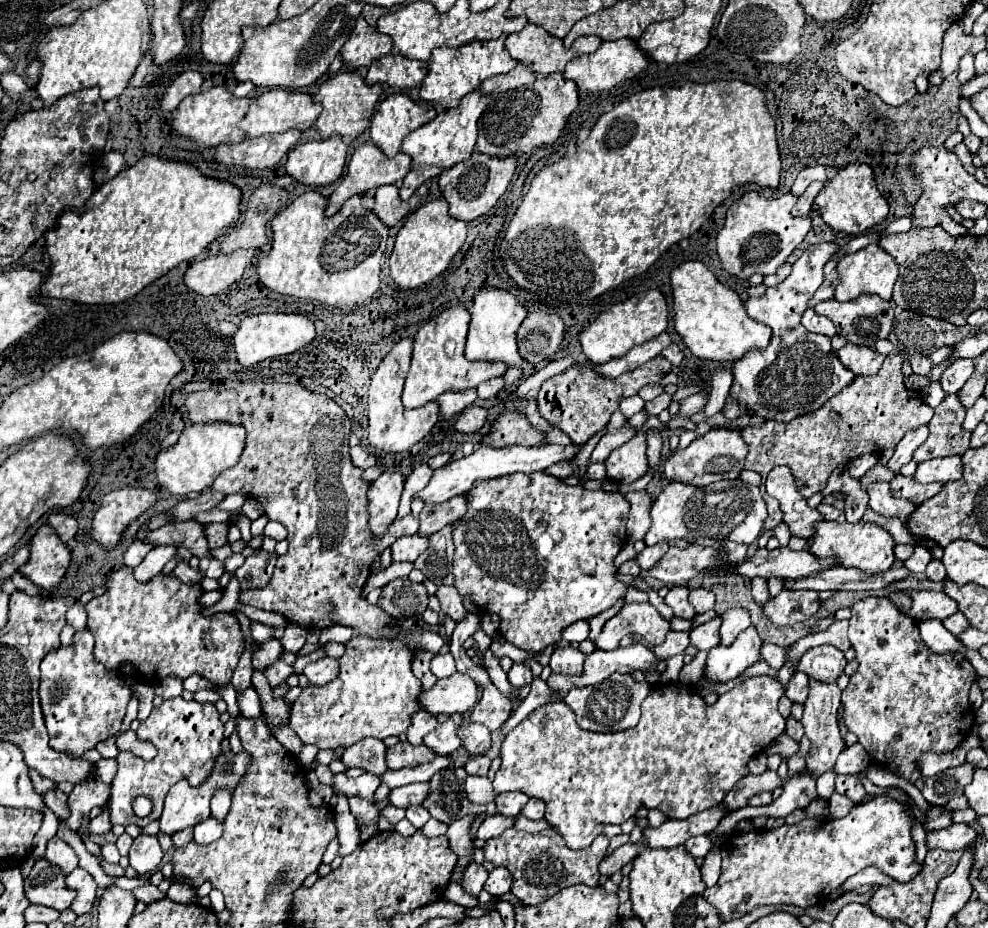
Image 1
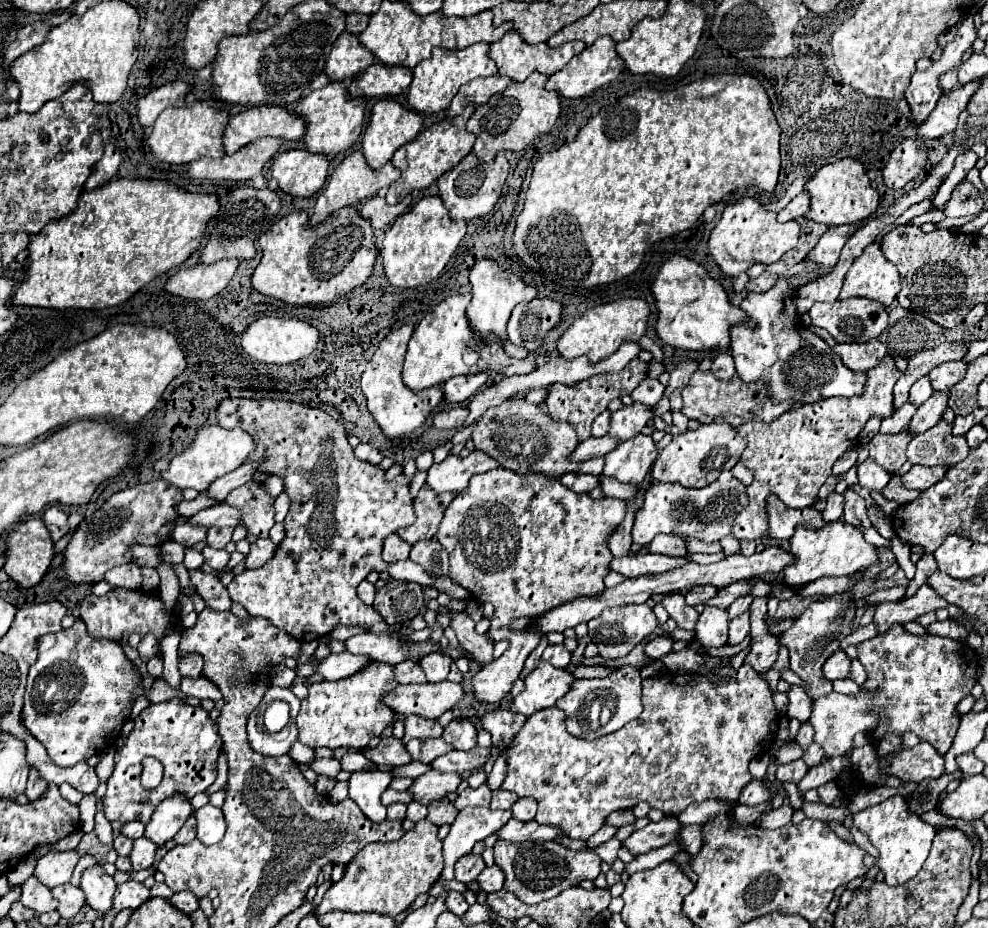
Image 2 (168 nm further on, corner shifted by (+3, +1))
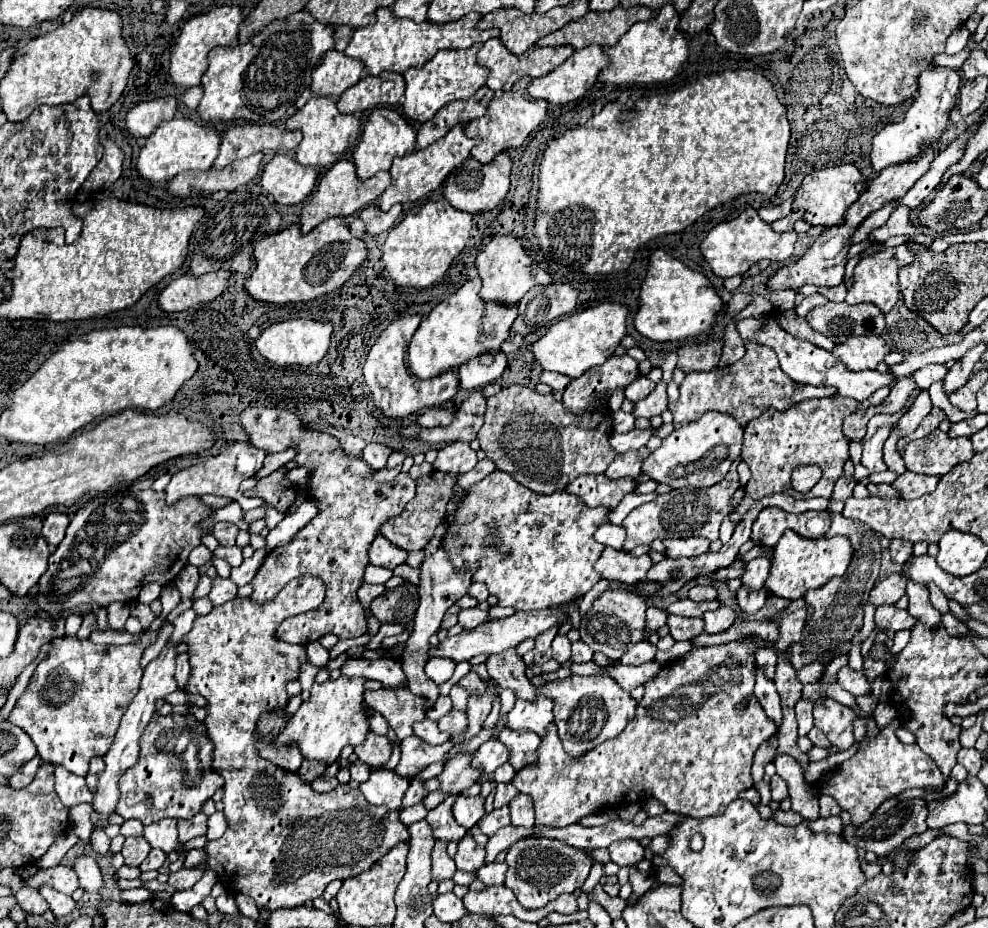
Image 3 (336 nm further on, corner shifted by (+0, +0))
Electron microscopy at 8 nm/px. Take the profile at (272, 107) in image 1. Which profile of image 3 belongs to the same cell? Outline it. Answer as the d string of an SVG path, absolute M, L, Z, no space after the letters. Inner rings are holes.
M237 124L223 132L221 138L221 152L213 164L213 168L229 166L235 160L257 152L281 152L281 150L295 150L301 142L301 132L287 132L279 130L273 124Z

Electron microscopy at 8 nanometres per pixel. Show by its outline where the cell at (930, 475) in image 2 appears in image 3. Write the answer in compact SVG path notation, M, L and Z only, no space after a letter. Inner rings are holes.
M907 470L893 482L893 488L897 488L901 498L913 500L913 498L921 498L933 492L937 482L939 482L939 476L925 476L925 474L915 474Z

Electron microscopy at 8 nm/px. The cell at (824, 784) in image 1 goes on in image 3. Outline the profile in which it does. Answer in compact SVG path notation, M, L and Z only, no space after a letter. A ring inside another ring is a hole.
M821 796L819 802L821 802L821 816L823 816L823 818L827 818L827 816L839 816L841 808L837 806L837 802L835 802L833 798Z

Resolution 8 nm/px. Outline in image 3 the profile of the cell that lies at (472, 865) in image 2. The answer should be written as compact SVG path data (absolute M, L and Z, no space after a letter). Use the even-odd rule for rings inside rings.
M469 832L465 834L463 840L459 840L455 864L459 870L465 870L465 872L475 872L485 864L485 848L477 846Z

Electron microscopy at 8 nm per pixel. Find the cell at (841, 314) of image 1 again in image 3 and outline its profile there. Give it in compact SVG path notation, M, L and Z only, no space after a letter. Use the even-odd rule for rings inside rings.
M827 302L813 308L807 314L807 322L813 330L831 338L835 344L847 340L849 336L881 334L885 328L883 312L873 304L849 306L845 302Z

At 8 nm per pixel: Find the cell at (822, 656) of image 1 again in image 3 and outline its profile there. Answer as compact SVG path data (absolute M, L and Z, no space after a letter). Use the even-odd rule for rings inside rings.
M845 666L845 668L839 670L837 682L841 684L841 688L845 688L847 692L851 692L853 696L865 696L871 690L871 686L869 686L863 670L851 670L849 666Z

